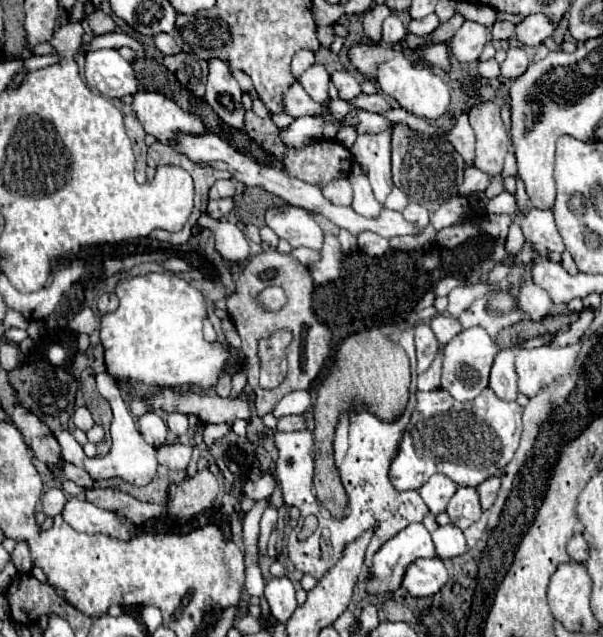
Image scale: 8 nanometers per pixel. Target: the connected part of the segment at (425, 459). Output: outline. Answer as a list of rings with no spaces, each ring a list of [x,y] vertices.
[[[486,387],[476,399],[460,403],[444,389],[416,393],[416,407],[390,463],[390,483],[398,491],[420,489],[430,475],[442,473],[460,487],[478,487],[504,471],[510,463],[522,433],[522,407],[516,401],[496,397]]]

